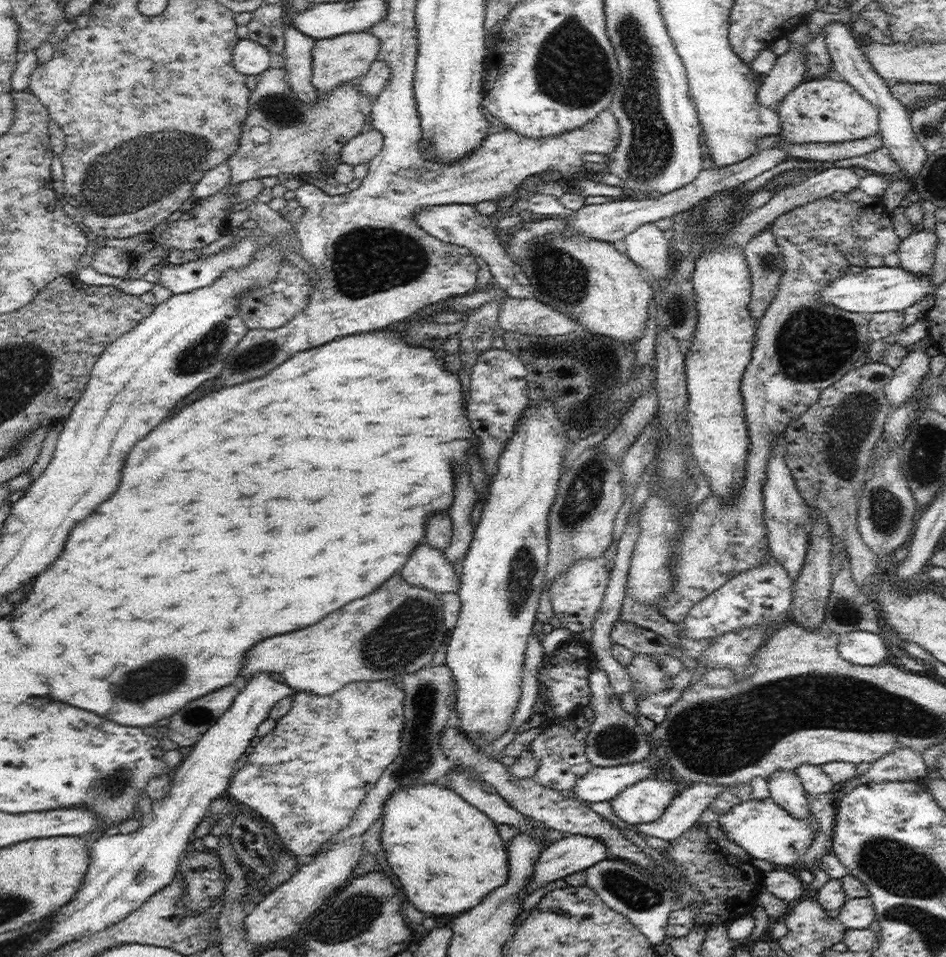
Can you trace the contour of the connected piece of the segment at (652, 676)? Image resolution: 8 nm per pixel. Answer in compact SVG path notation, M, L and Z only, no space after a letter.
M634 653L631 665L625 669L632 677L635 696L639 696L643 692L660 692L674 686L672 678L666 674L658 660L652 655Z

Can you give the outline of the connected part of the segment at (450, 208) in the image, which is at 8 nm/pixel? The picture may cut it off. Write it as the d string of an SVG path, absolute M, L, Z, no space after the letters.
M436 204L419 208L415 221L438 240L469 248L475 256L483 258L490 266L491 274L495 280L494 283L504 289L510 297L519 299L532 297L531 289L520 285L514 277L517 270L514 268L514 261L512 261L512 258L500 243L500 239L498 239L498 223L492 222L489 216L480 214L475 209L475 205Z

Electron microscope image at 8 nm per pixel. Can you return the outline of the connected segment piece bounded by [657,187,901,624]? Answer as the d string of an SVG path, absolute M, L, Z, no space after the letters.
M856 187L850 196L843 196L839 200L823 196L797 206L779 216L768 226L776 237L776 244L782 253L786 270L780 277L773 301L757 323L752 358L741 380L743 409L751 440L744 479L740 484L740 493L736 497L722 498L711 492L710 496L693 511L692 521L684 530L682 537L678 539L679 546L675 548L673 566L671 566L675 570L675 584L662 597L657 608L672 624L684 622L689 611L700 600L718 590L732 577L762 564L765 556L770 553L764 525L762 488L766 482L766 465L770 460L777 436L819 399L819 394L824 388L838 382L850 369L854 368L854 364L864 356L864 352L868 350L868 345L872 342L868 332L869 316L821 303L819 299L821 292L832 280L855 270L846 259L846 254L859 252L864 256L876 254L876 256L885 257L892 252L897 252L901 238L894 231L891 216L892 213L884 206L882 197L870 196Z

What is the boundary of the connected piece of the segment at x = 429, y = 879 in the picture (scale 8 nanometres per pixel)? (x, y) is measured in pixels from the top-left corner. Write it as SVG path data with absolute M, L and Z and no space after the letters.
M437 782L416 783L398 790L383 804L382 848L388 864L400 878L408 900L430 914L458 914L482 902L486 894L506 884L509 873L507 844L498 836L497 824L481 810L468 804L456 791Z

